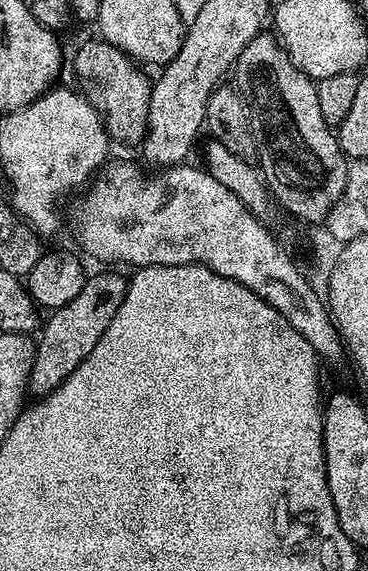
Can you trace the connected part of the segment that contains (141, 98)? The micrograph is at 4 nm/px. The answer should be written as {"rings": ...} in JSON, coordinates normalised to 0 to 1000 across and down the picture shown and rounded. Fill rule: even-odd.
{"rings":[[[255,63],[245,74],[226,75],[198,95],[198,123],[209,128],[212,144],[207,149],[234,175],[272,196],[274,208],[285,212],[285,229],[310,250],[380,250],[394,231],[410,137],[370,119],[383,121],[367,114],[364,103],[272,63]]]}

